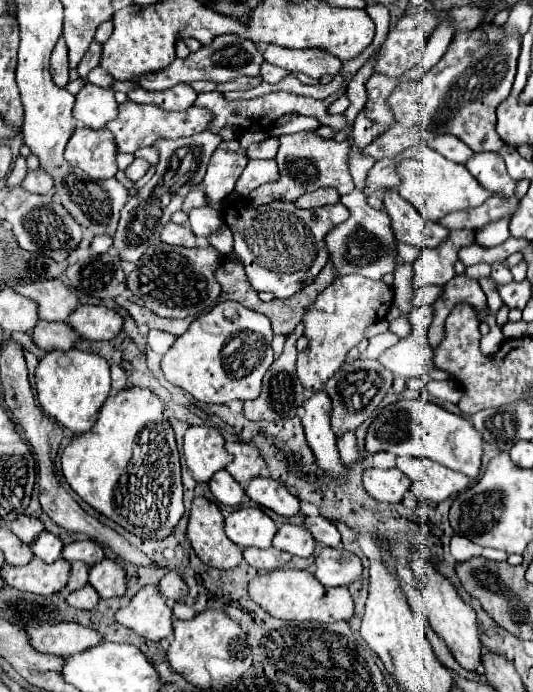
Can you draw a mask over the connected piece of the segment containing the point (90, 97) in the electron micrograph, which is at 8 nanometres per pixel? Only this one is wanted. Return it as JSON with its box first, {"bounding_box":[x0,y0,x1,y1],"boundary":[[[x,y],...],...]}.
{"bounding_box":[73,82,117,128],"boundary":[[[87,82],[75,96],[73,116],[81,126],[103,128],[117,114],[117,102],[113,90],[103,90]]]}

